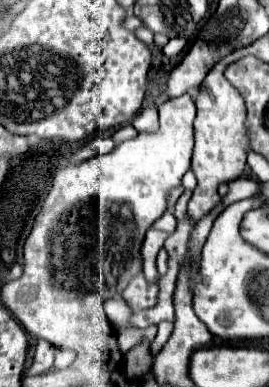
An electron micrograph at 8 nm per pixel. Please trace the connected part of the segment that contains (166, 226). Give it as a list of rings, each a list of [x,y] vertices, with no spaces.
[[[165,212],[165,214],[153,224],[153,228],[165,230],[165,232],[169,232],[169,234],[175,230],[175,226],[177,226],[177,220],[175,220],[175,216],[173,216],[171,212]]]

